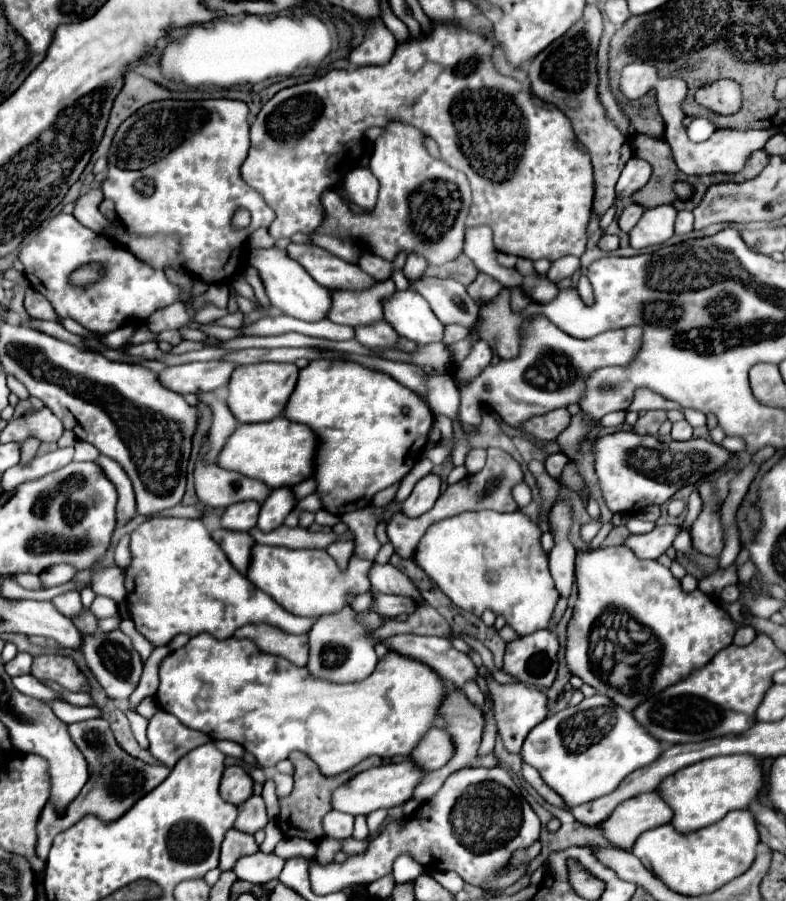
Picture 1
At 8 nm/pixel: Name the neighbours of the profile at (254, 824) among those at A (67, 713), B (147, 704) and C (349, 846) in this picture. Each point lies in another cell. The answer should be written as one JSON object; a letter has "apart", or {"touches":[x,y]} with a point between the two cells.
{"A":"apart","B":"apart","C":"apart"}

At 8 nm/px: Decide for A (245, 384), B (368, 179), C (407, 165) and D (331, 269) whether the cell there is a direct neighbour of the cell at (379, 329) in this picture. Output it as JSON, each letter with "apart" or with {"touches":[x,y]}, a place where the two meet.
{"A":"apart","B":"apart","C":"apart","D":"apart"}

